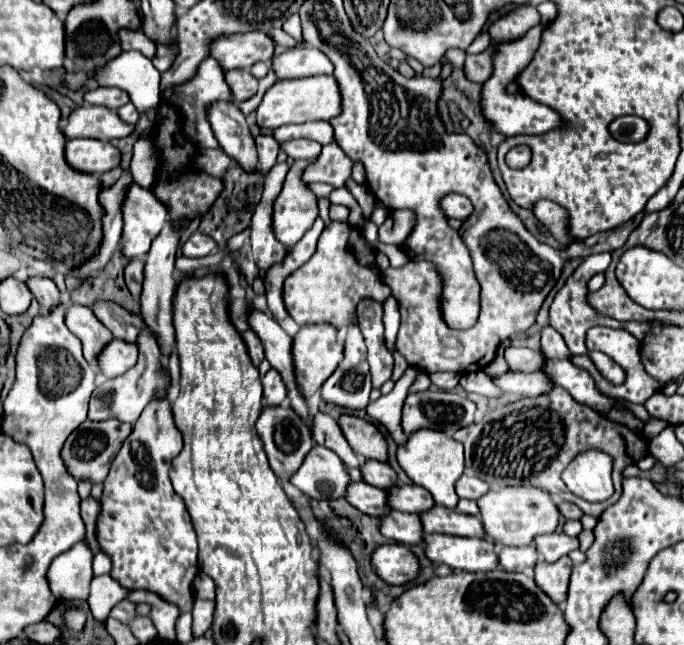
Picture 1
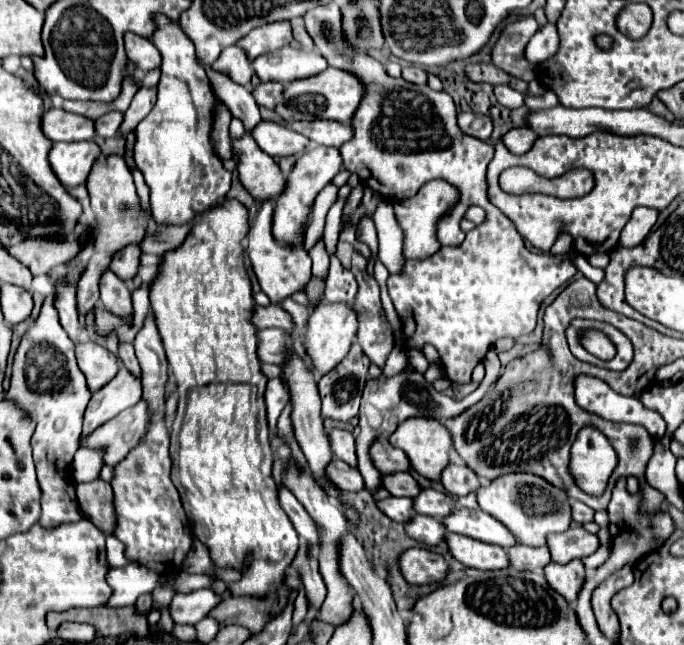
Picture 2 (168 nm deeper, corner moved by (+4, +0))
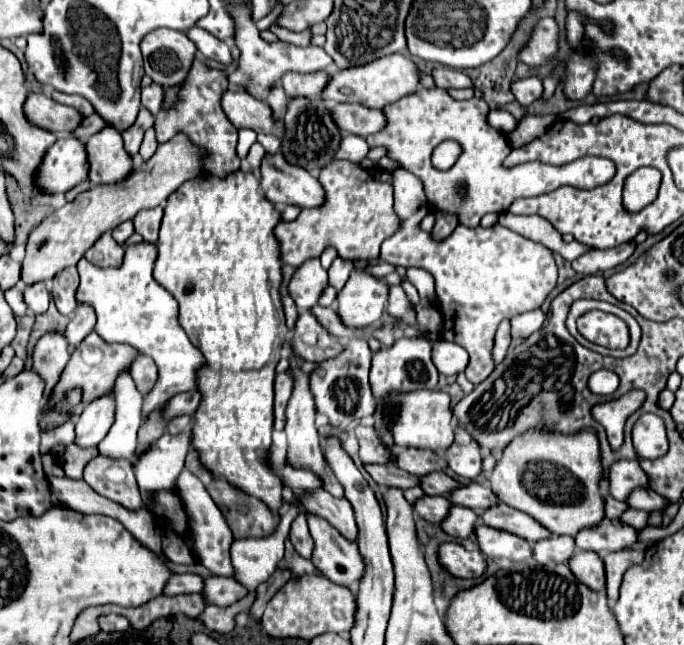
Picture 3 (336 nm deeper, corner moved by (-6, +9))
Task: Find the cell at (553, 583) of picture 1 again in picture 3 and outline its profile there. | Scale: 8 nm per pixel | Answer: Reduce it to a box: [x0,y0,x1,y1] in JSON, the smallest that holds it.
[569,551,605,591]

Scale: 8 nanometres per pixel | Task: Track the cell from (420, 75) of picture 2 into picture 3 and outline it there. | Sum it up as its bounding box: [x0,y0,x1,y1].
[433,67,471,89]

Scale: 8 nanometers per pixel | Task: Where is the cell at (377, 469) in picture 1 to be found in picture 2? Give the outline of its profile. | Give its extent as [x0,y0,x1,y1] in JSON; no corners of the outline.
[383,472,421,498]

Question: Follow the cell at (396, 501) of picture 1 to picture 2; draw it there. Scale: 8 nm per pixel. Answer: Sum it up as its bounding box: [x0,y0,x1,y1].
[413,490,455,518]

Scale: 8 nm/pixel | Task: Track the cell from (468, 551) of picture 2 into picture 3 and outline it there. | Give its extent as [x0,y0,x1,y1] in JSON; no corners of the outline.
[475,521,531,561]

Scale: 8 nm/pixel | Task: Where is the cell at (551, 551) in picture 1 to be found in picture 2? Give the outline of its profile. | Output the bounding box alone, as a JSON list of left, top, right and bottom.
[549,526,599,564]

